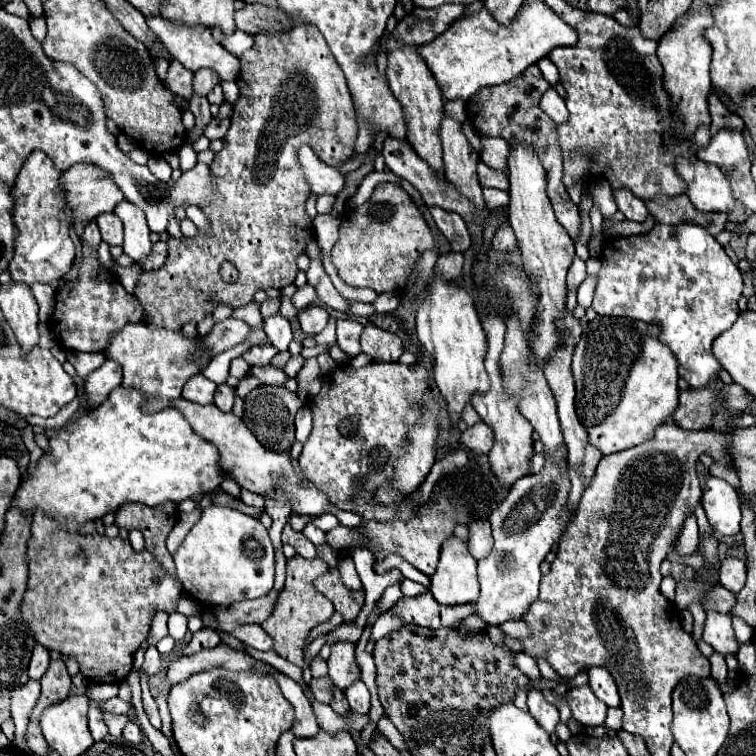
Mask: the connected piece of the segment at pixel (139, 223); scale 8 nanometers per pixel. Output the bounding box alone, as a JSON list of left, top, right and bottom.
[114,201,152,261]

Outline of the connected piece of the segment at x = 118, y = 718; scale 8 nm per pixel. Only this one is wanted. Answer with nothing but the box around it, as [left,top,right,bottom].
[106,715,130,737]

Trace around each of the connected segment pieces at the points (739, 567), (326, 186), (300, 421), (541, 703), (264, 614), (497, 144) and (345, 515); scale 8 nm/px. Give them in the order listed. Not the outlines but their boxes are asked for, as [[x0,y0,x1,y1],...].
[[718,557,746,593],[300,145,344,195],[296,405,312,443],[528,689,560,733],[218,589,278,631],[480,137,510,175],[327,504,364,527]]

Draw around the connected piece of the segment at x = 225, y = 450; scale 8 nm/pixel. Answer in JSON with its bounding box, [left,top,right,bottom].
[170,397,330,515]

